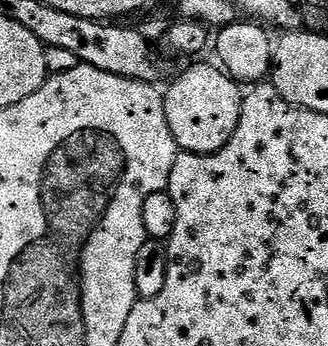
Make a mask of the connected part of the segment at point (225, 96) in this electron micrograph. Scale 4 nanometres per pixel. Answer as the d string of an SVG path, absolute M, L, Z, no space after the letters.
M205 61L194 62L197 64L187 68L170 85L169 91L164 92L165 112L167 125L171 125L171 133L181 151L210 155L231 141L239 125L243 87L220 66L201 62Z

